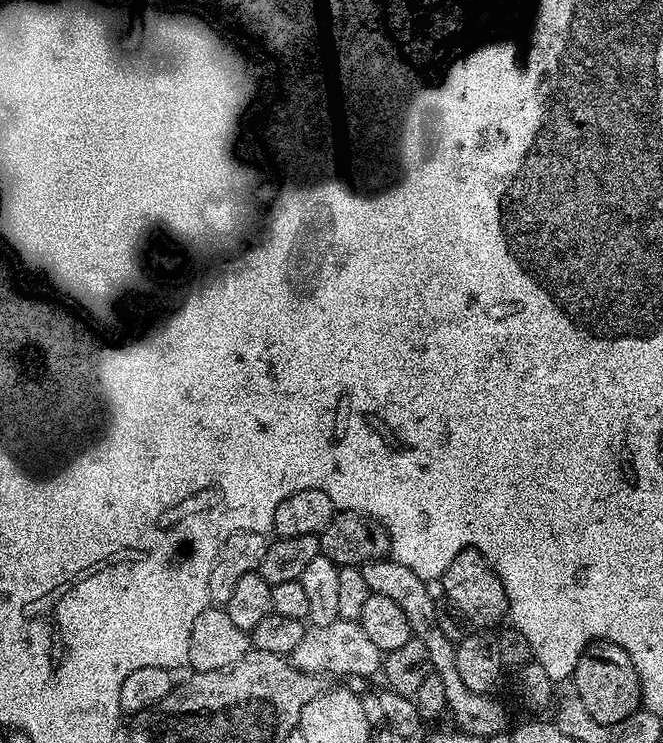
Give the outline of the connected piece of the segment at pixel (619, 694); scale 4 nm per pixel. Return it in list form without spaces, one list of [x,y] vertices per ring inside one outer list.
[[[597,640],[595,644],[585,648],[582,658],[578,658],[578,666],[570,678],[574,695],[586,706],[586,711],[594,722],[613,724],[622,722],[622,718],[630,718],[630,714],[641,711],[642,697],[638,670],[634,670],[634,662],[622,650],[622,646],[611,644],[609,640]]]

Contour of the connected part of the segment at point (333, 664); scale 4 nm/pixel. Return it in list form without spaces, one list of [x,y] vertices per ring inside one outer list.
[[[337,618],[326,626],[312,626],[305,631],[302,642],[294,646],[291,662],[298,670],[317,678],[324,676],[348,676],[347,678],[369,678],[381,671],[382,654],[370,638],[366,638],[366,630],[355,620]]]

